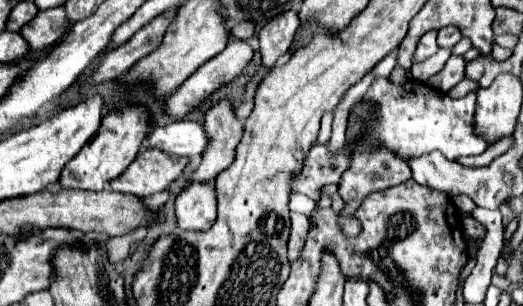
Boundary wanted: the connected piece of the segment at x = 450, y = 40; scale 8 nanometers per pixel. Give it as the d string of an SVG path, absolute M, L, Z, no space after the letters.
M446 26L438 30L438 46L452 48L460 42L460 38L462 38L462 32L456 26Z

